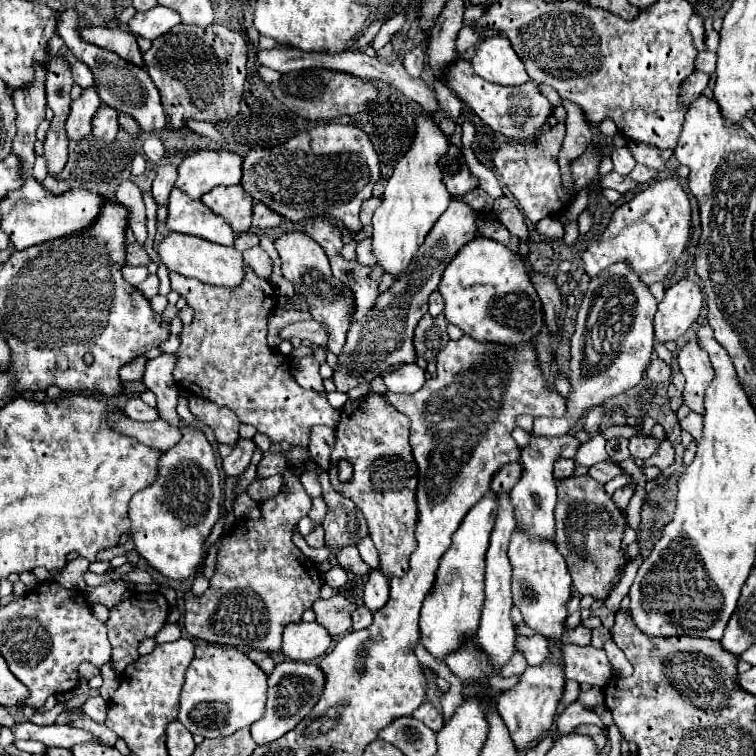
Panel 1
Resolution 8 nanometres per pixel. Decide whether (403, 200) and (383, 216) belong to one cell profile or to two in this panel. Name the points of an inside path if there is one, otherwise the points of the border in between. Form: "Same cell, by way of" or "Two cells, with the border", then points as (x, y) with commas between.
Same cell, by way of (390, 203)

